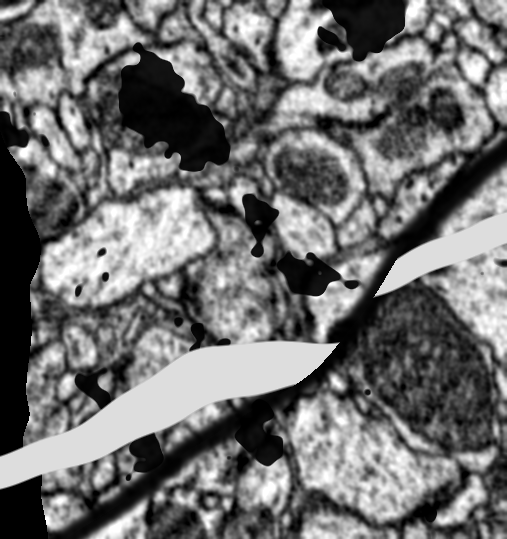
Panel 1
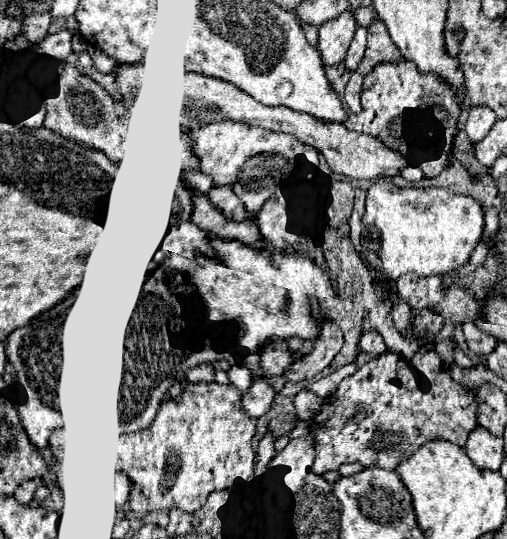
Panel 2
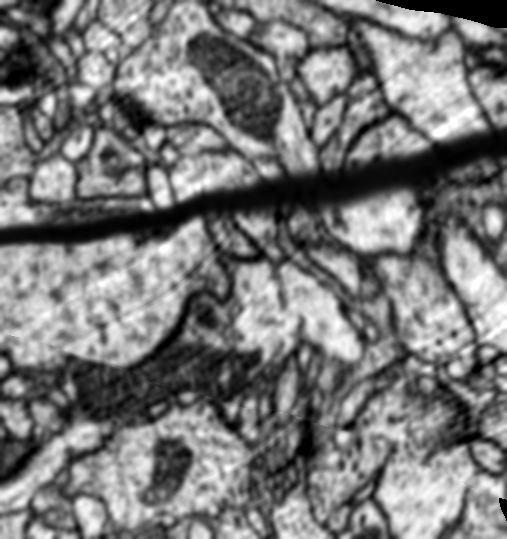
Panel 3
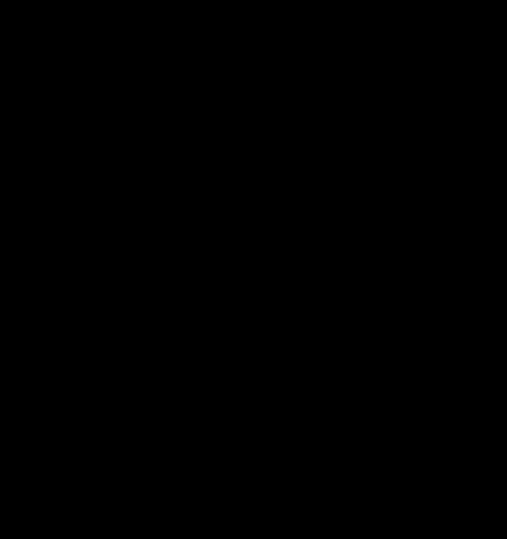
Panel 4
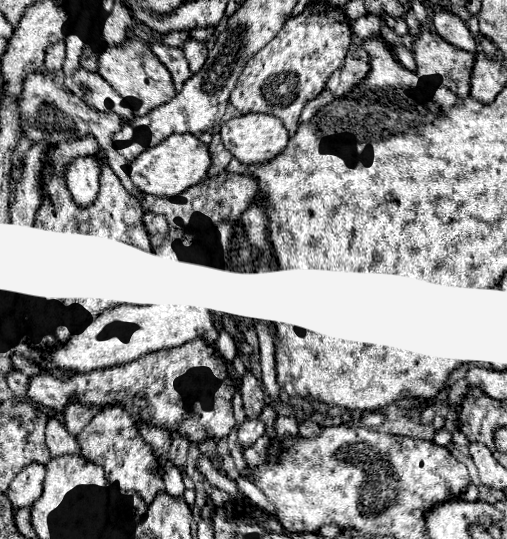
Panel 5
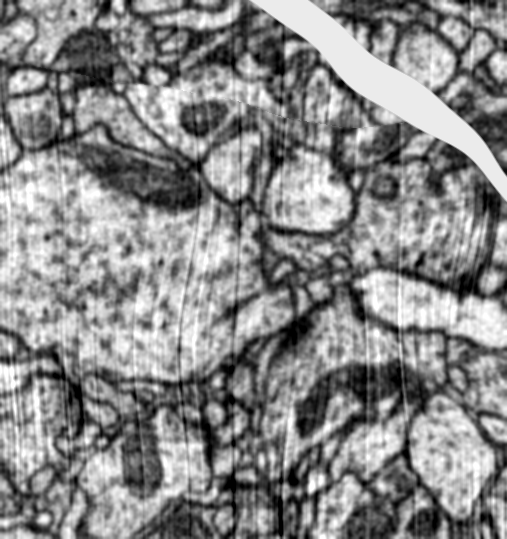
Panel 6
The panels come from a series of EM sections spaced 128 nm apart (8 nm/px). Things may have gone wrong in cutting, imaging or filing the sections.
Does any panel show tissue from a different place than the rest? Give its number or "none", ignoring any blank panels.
none

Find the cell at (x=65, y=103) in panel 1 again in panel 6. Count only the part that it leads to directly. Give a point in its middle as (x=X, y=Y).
(x=372, y=141)

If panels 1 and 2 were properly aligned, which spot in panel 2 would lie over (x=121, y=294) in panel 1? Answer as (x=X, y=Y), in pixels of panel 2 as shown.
(x=464, y=285)

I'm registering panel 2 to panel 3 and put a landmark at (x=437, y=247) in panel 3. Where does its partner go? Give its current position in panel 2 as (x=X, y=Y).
(x=450, y=258)

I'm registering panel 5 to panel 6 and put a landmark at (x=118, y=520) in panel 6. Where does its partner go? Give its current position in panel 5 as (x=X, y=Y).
(x=427, y=526)

